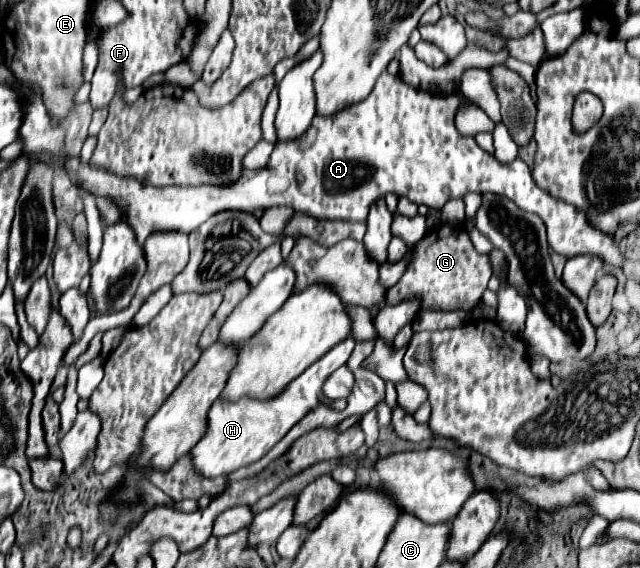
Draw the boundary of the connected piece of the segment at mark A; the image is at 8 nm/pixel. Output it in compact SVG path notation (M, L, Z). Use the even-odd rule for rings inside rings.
M384 71L364 101L330 117L316 115L304 135L276 143L268 165L258 171L244 169L238 183L228 187L150 187L132 177L118 177L102 167L82 163L80 157L70 157L64 151L64 129L50 123L42 99L22 85L16 85L16 89L26 95L28 105L20 129L24 151L62 157L64 169L76 185L94 197L108 197L114 201L120 209L120 217L132 223L140 247L144 247L146 237L152 233L192 233L220 211L252 211L254 207L268 209L286 205L318 219L366 221L370 205L386 193L408 197L412 203L430 209L442 209L446 201L462 199L466 193L494 193L512 199L522 211L540 215L548 231L548 245L556 253L564 257L590 253L614 267L624 265L624 257L614 239L594 229L584 211L538 189L526 163L516 159L510 165L502 165L494 155L482 151L474 137L466 137L456 129L456 111L466 101L460 91L420 91Z

